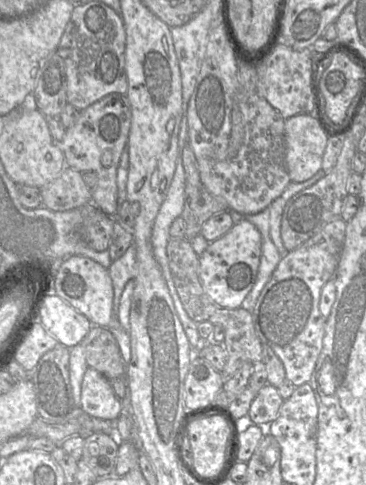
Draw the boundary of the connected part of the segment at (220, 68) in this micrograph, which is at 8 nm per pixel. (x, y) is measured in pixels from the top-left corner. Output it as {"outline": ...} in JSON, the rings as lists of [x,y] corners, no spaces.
{"outline":[[[222,24],[211,29],[200,73],[189,100],[188,143],[198,164],[203,186],[223,198],[230,210],[253,215],[268,208],[291,182],[286,167],[284,118],[258,93],[245,91],[238,81],[238,61]]]}

